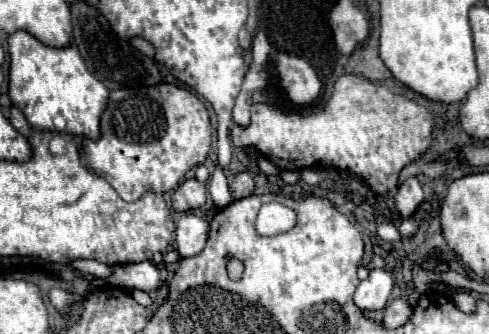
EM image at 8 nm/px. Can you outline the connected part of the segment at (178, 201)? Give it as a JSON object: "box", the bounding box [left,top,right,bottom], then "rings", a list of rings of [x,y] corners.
{"box":[173,178,207,212],"rings":[[[197,178],[185,180],[183,184],[179,184],[179,188],[173,192],[173,210],[175,212],[187,212],[193,208],[199,208],[205,204],[207,200],[207,188],[203,182],[199,182]]]}

